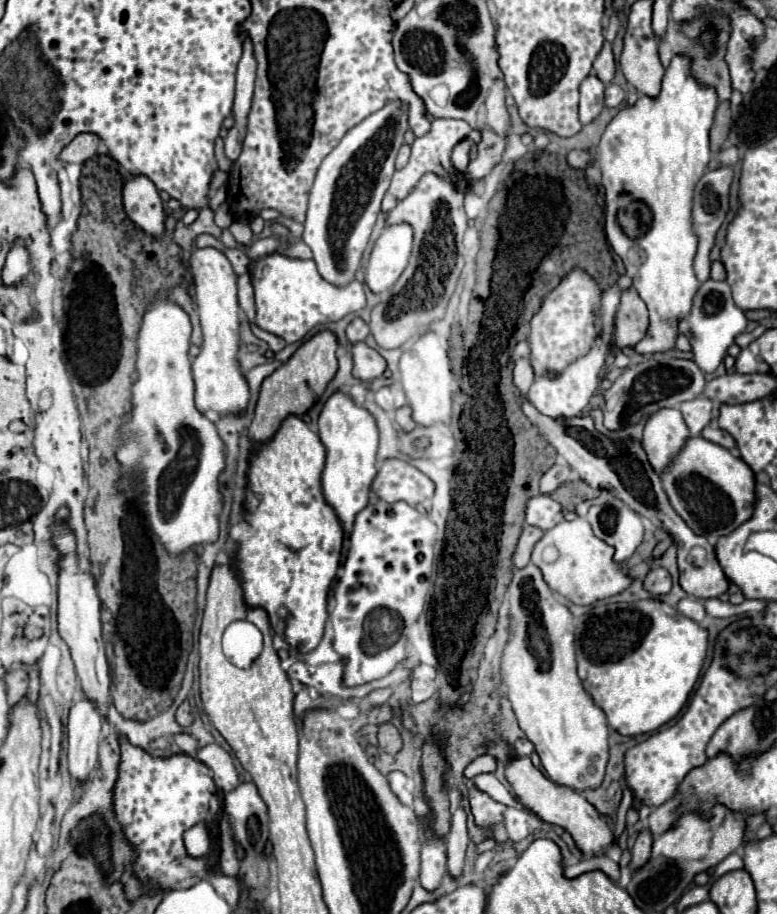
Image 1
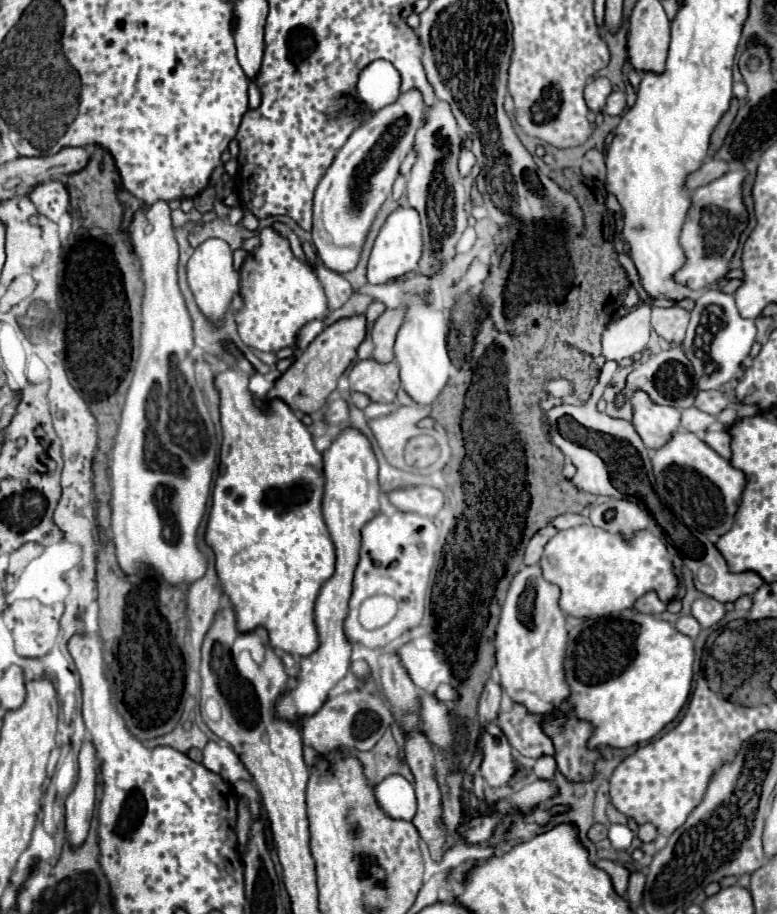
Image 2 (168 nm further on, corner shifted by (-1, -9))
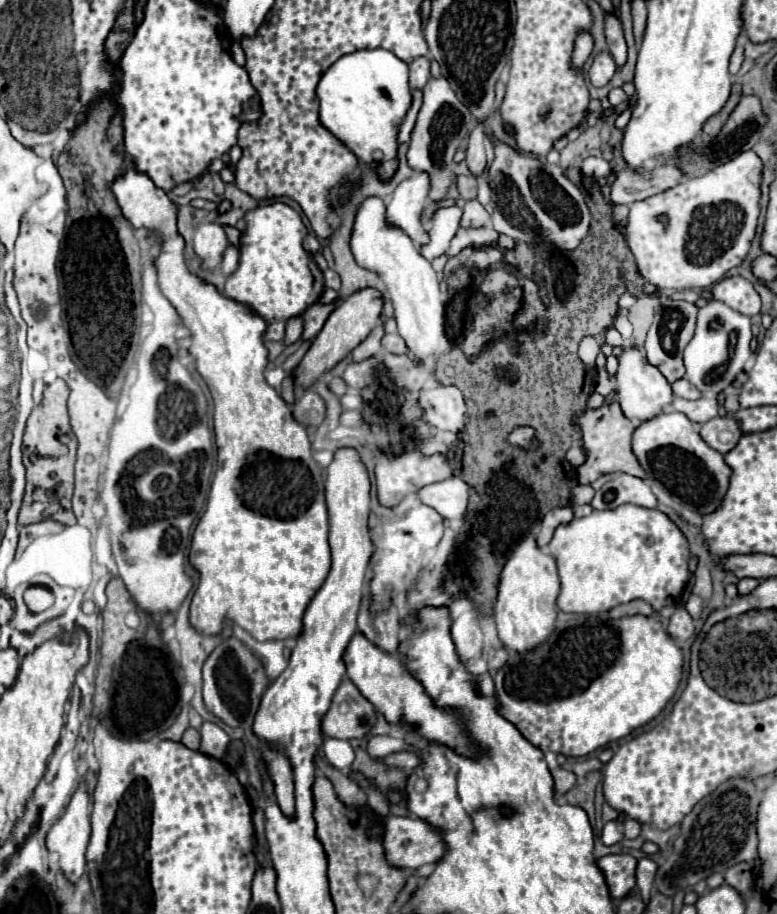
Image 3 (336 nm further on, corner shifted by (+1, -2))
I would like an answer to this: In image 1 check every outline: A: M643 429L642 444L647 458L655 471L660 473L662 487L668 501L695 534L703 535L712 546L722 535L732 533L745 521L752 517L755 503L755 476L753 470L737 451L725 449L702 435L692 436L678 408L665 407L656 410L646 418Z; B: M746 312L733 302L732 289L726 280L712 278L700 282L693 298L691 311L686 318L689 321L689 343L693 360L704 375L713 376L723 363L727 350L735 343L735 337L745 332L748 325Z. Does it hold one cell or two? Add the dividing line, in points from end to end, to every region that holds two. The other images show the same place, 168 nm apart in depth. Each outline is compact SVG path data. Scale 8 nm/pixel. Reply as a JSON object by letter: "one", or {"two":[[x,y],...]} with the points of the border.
{"A":{"two":[[691,436],[683,443],[660,474]]},"B":"one"}

